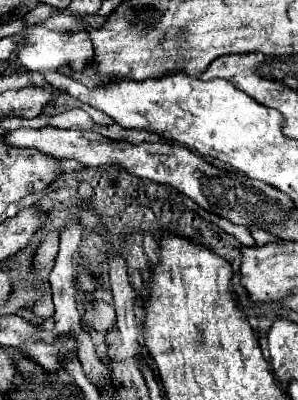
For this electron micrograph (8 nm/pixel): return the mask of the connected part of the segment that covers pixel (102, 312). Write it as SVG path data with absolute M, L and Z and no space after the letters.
M90 301L82 311L84 331L108 331L116 323L114 305L108 301Z

